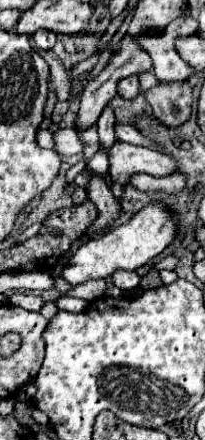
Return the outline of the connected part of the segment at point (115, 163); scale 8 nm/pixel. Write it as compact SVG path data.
M115 142L109 150L105 150L109 158L109 174L113 176L111 190L123 190L123 184L131 174L147 173L153 176L173 174L177 170L177 162L167 154L143 146L133 146L127 142Z

